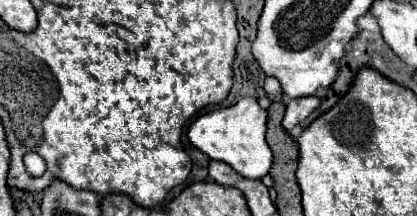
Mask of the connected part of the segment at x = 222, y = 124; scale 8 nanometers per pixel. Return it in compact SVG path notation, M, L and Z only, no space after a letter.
M249 95L239 99L231 107L221 107L201 115L189 127L189 139L205 155L229 163L243 177L261 179L263 175L269 173L269 167L273 163L273 153L265 141L265 131L267 131L267 111L261 109L257 99Z

